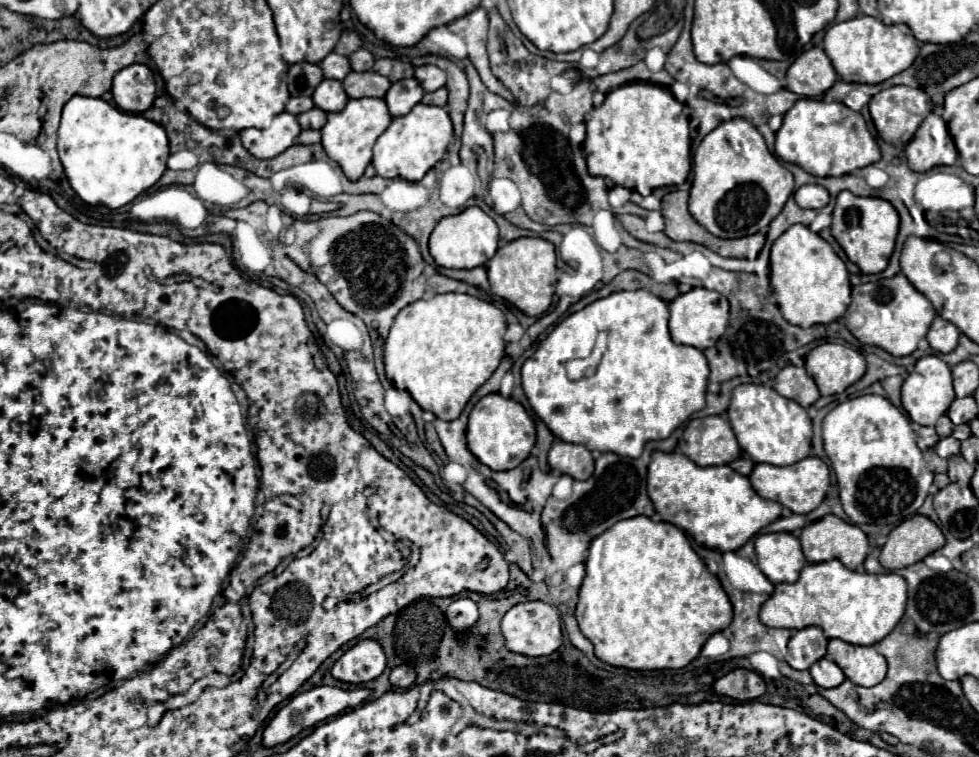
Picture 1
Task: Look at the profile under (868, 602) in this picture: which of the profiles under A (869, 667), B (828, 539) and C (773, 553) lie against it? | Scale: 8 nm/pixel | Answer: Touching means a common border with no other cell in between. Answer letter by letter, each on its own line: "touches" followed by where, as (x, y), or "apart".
A: touches (850, 643)
B: touches (838, 561)
C: touches (796, 580)

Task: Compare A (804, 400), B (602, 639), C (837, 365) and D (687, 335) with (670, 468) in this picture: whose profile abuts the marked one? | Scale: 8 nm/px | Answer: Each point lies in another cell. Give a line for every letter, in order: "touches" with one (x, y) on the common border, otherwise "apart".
A: apart
B: touches (676, 526)
C: apart
D: apart

